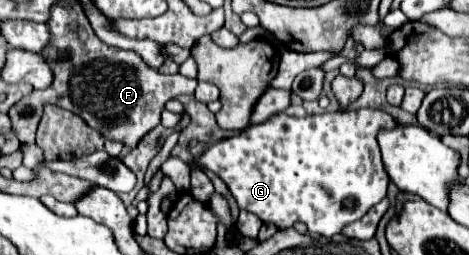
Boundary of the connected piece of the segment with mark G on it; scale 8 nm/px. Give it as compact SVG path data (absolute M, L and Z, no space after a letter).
M359 108L343 110L333 114L315 116L287 116L277 114L263 124L249 126L241 134L217 142L205 154L201 154L195 164L197 168L211 170L223 178L235 196L241 210L259 216L263 222L273 222L277 228L289 228L297 220L305 222L309 232L321 236L339 234L347 224L361 220L377 202L387 194L389 174L385 172L377 134L381 130L393 130L397 120L385 110Z

